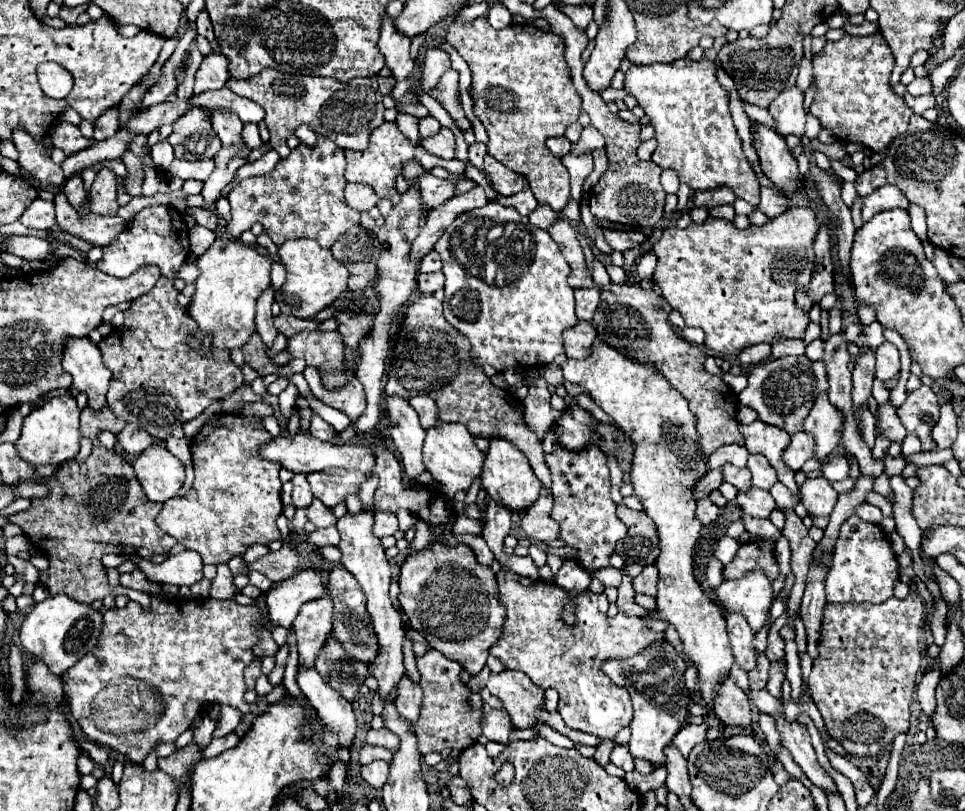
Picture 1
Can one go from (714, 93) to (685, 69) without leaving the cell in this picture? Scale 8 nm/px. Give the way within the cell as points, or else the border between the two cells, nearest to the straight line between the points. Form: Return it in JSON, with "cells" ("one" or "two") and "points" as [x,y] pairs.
{"cells":"one","points":[[697,87]]}

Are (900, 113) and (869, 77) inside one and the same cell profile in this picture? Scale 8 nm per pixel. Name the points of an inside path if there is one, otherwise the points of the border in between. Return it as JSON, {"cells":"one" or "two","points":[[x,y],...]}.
{"cells":"one","points":[[883,92]]}

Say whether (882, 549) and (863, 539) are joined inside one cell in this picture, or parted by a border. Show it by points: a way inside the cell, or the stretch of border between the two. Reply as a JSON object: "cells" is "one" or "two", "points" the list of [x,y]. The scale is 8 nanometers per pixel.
{"cells":"one","points":[[872,549]]}

